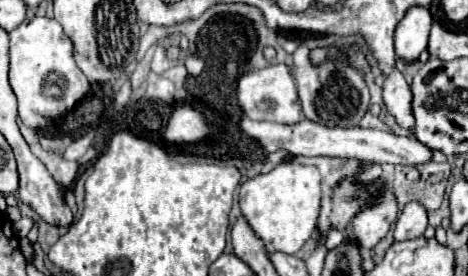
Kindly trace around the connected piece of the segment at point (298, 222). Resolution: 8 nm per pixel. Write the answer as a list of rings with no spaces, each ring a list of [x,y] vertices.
[[[293,160],[281,163],[267,175],[255,175],[253,179],[245,181],[239,193],[241,213],[253,233],[265,243],[267,251],[281,251],[289,255],[297,253],[315,231],[319,217],[319,201],[319,171],[315,167],[299,165]]]

